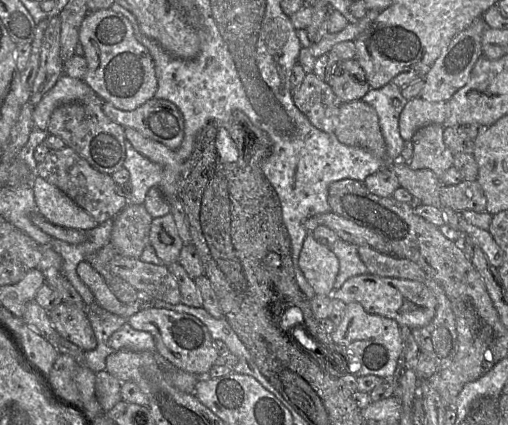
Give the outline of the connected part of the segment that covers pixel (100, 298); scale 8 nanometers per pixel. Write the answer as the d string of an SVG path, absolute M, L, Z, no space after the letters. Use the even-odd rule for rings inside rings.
M81 261L76 268L77 275L91 290L95 303L102 309L121 316L130 318L145 307L153 307L147 297L140 298L131 304L121 302L110 289L105 279L87 262Z

